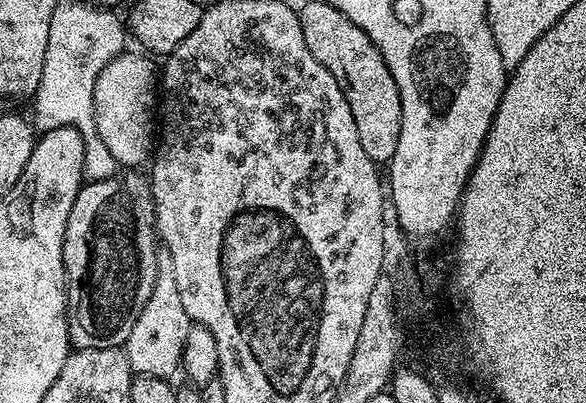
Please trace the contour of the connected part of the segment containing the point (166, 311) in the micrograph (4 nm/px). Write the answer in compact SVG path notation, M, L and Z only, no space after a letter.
M159 263L152 298L148 298L144 310L140 310L140 314L134 317L132 334L128 341L128 355L131 365L136 366L137 375L173 377L173 372L179 371L184 342L188 338L191 323L189 314L180 302L180 290L176 290L176 274L170 269L169 263Z

